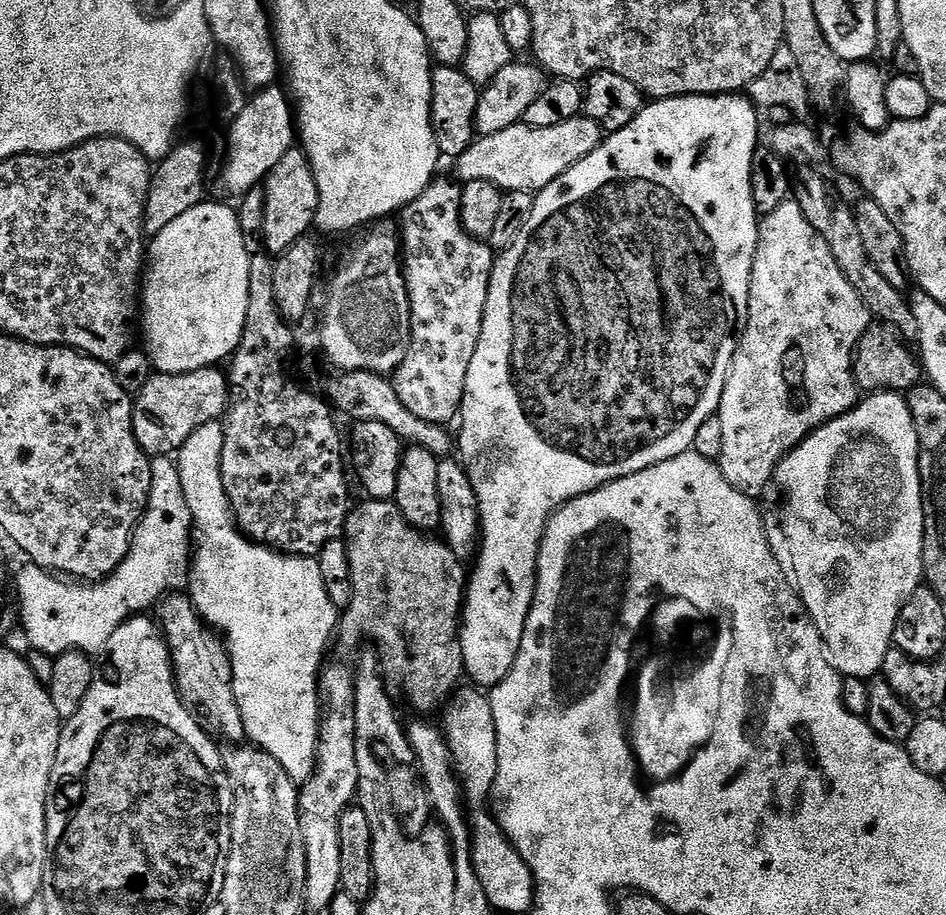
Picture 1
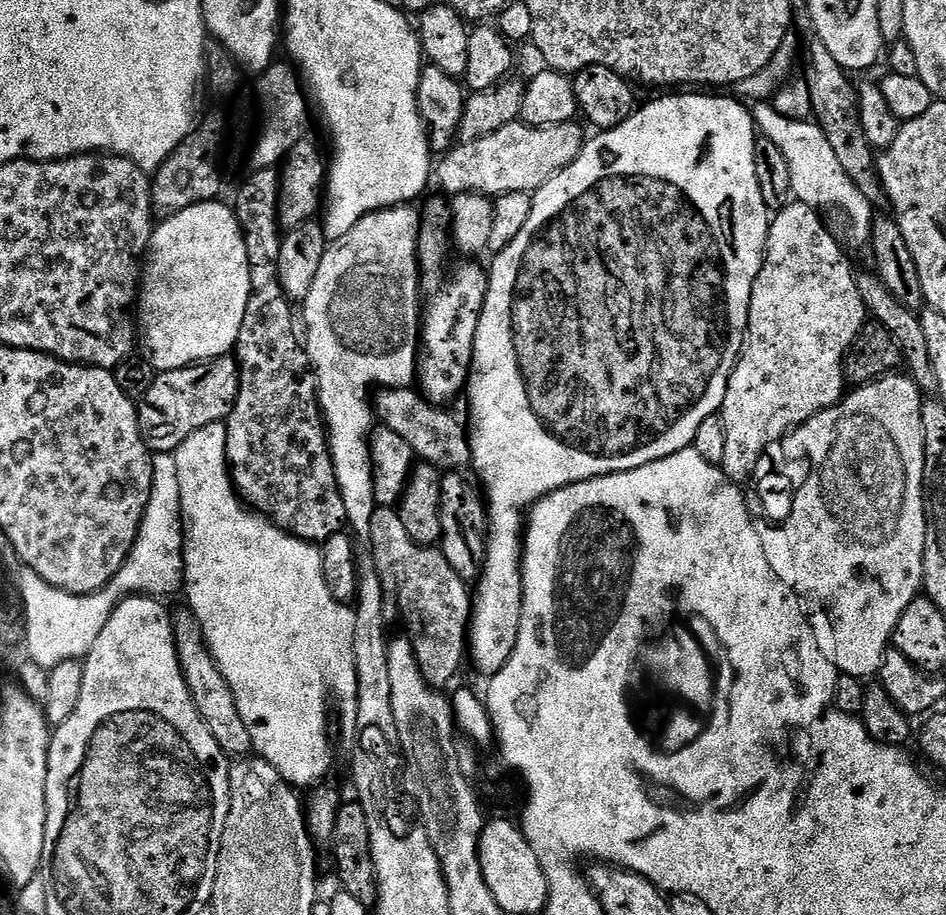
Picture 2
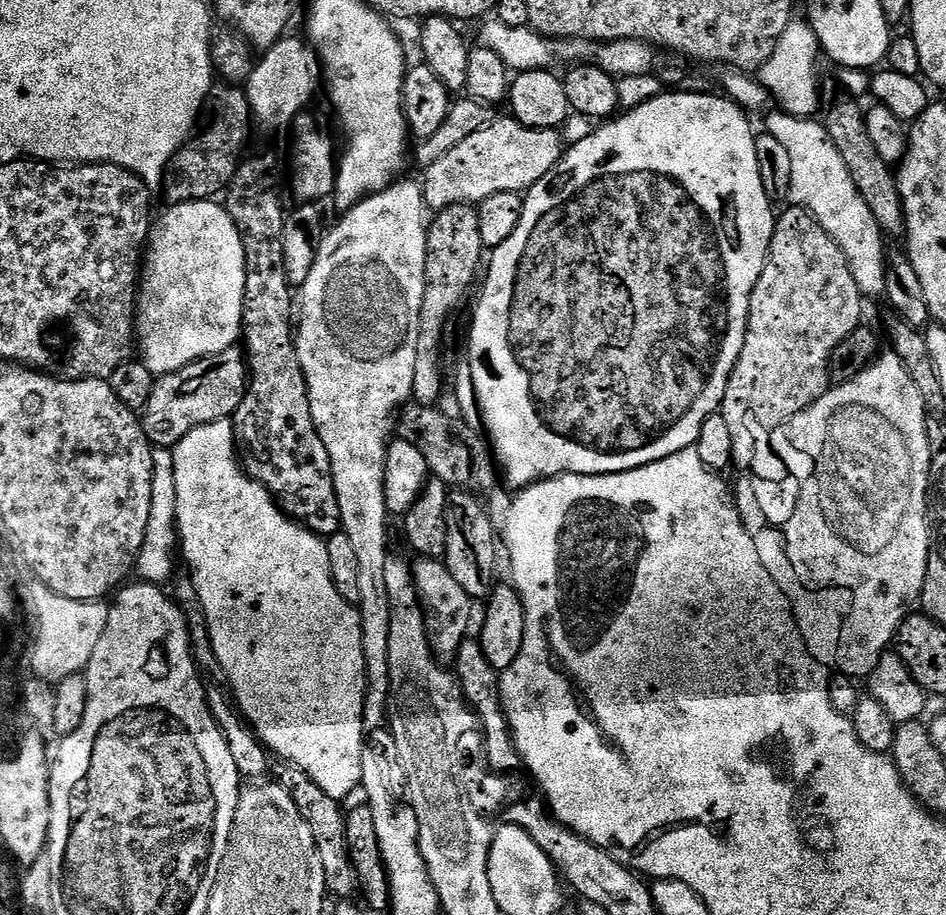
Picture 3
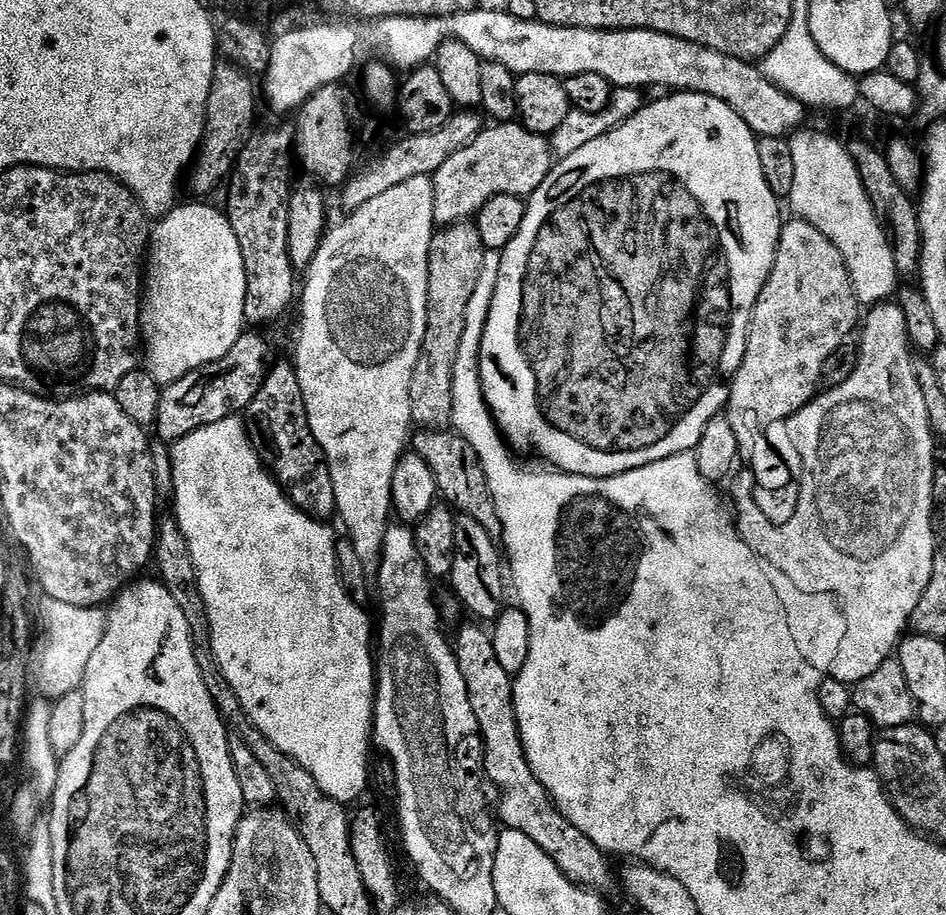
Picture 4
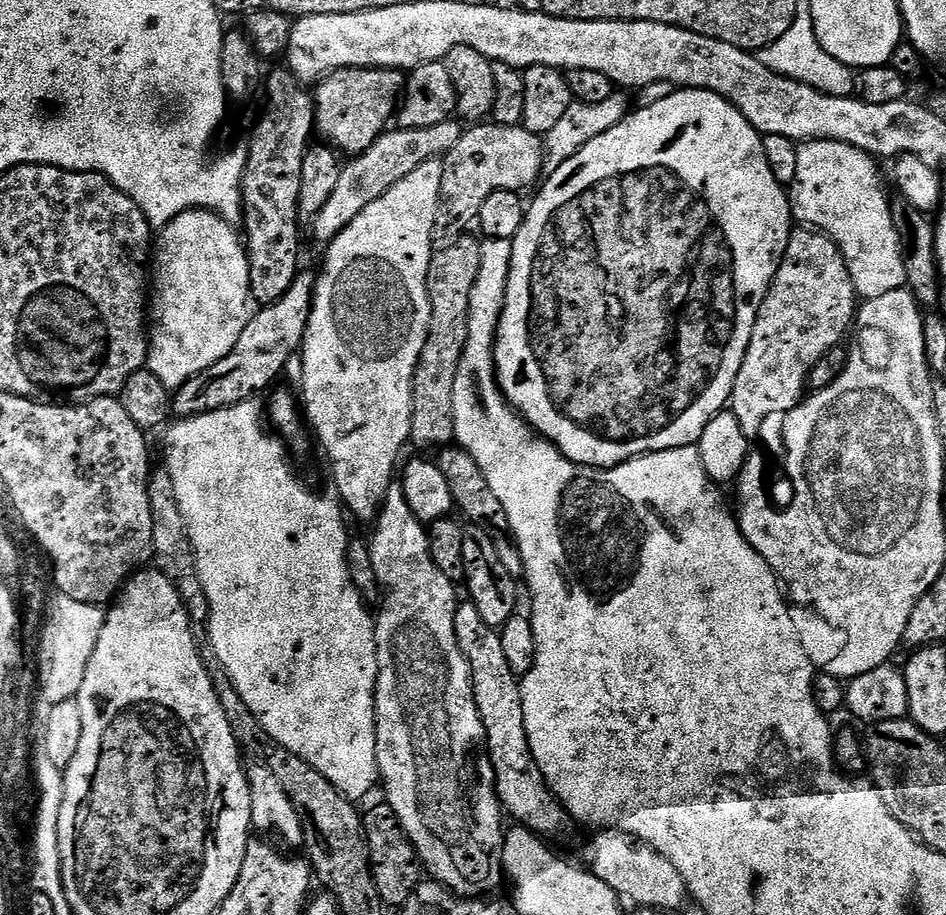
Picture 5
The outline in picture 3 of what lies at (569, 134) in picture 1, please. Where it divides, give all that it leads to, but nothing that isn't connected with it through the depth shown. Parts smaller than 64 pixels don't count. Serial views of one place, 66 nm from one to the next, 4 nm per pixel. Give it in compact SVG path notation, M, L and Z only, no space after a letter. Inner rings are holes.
M514 118L507 119L493 119L489 128L472 134L466 142L454 146L450 154L423 169L424 201L429 209L439 210L452 204L476 206L499 192L527 193L560 163L566 144L557 129L527 128Z

